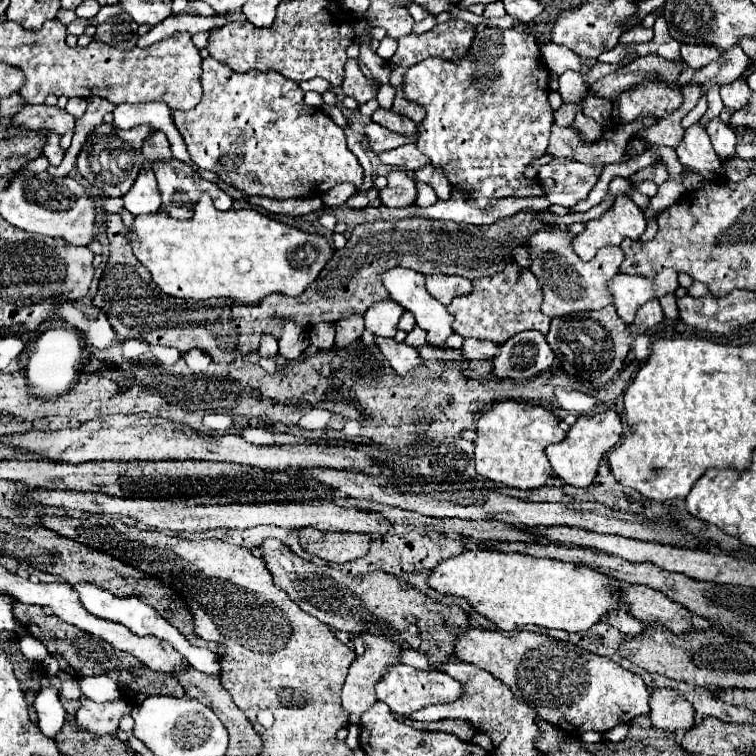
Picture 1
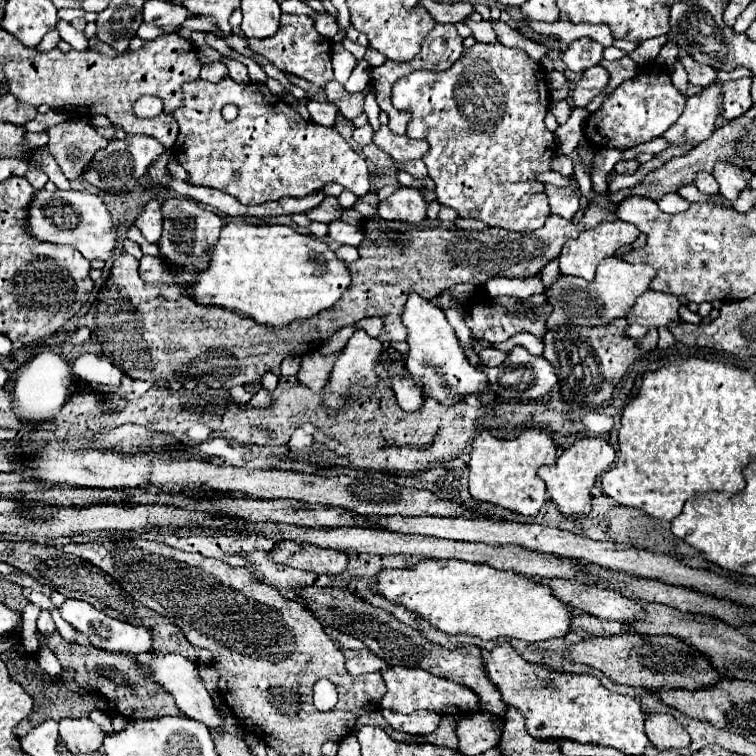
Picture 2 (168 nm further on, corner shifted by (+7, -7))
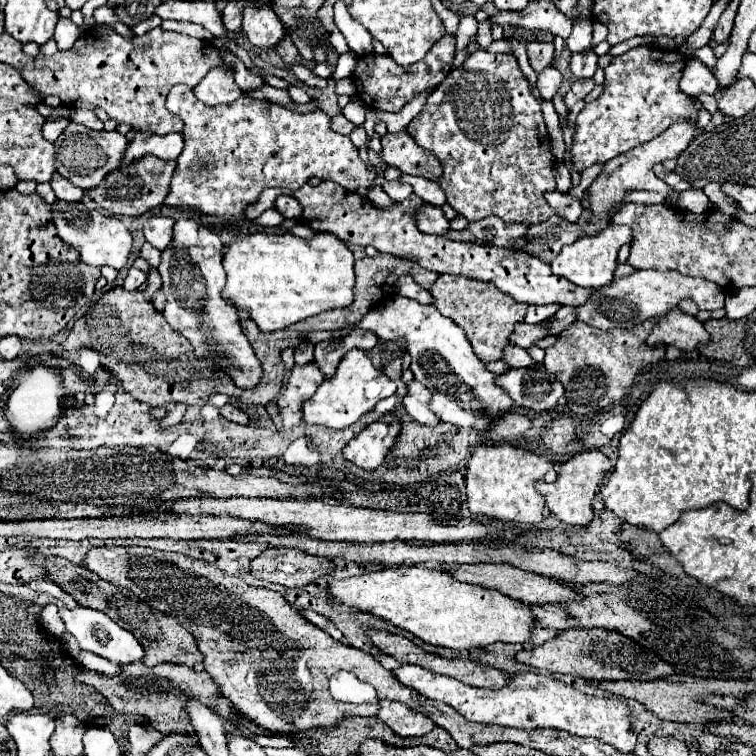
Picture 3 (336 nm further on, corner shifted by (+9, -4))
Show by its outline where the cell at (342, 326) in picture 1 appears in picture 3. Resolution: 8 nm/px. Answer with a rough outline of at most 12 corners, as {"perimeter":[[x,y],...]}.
{"perimeter":[[315,361],[295,365],[277,407],[299,411],[323,373]]}

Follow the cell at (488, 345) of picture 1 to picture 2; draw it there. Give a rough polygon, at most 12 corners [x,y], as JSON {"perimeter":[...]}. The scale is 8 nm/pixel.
{"perimeter":[[487,348],[479,358],[487,366],[499,366],[507,360],[507,352]]}

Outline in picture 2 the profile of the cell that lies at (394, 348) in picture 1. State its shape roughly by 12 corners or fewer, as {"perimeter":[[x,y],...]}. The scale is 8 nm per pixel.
{"perimeter":[[389,364],[399,408],[417,412],[423,406],[413,378],[401,376],[401,364]]}

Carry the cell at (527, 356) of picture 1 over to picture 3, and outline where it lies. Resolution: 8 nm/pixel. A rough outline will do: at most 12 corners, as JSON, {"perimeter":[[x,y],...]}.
{"perimeter":[[543,363],[497,375],[517,405],[551,411],[563,385]]}

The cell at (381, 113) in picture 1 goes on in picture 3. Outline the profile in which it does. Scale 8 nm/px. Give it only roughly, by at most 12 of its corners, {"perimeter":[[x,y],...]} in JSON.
{"perimeter":[[407,131],[381,137],[381,159],[401,173],[433,181],[437,157],[421,149]]}

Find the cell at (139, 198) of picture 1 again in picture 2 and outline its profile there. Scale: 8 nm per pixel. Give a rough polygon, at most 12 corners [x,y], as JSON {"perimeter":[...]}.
{"perimeter":[[151,200],[135,226],[147,242],[161,238],[161,206]]}

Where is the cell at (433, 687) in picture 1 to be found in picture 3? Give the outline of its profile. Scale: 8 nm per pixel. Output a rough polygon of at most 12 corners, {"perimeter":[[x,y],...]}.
{"perimeter":[[409,663],[393,675],[467,721],[561,729],[633,753],[623,699],[539,673],[497,691]]}

